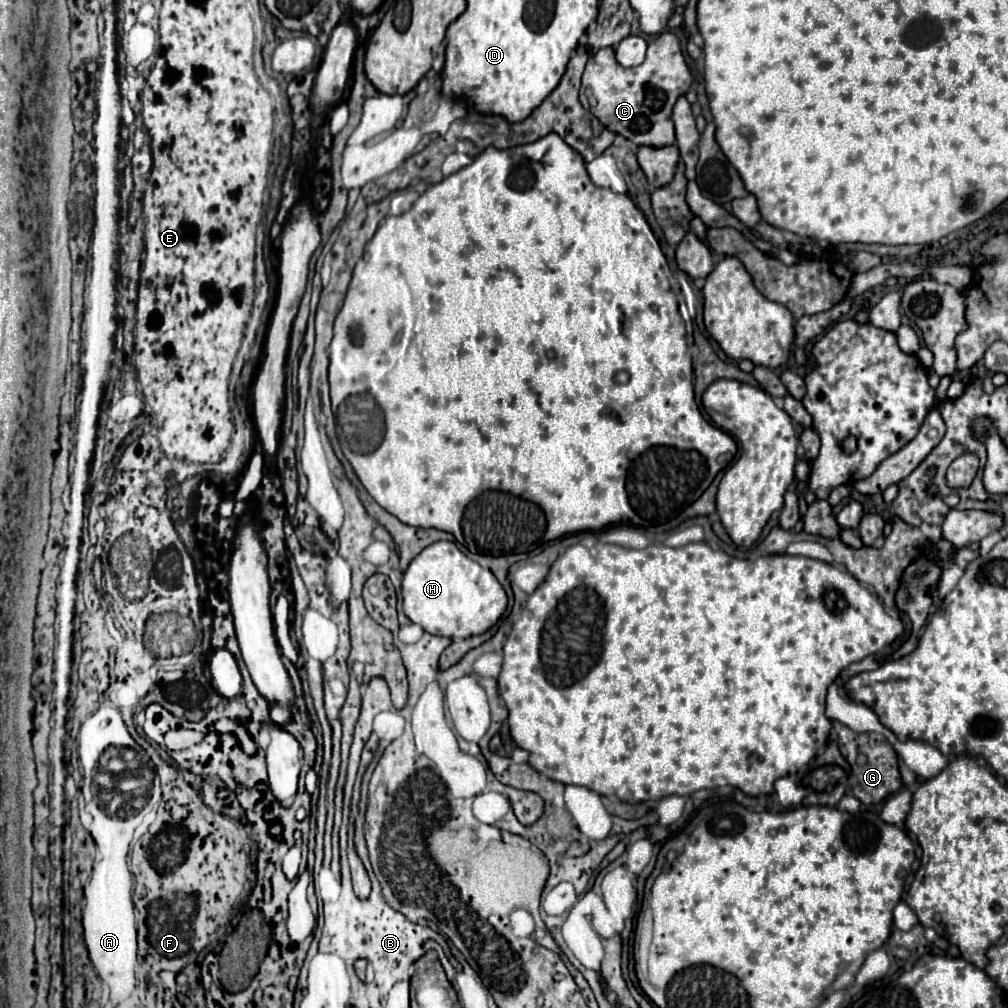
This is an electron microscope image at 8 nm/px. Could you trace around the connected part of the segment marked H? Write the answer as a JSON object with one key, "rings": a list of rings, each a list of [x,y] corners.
{"rings":[[[452,541],[428,545],[404,571],[402,597],[406,617],[430,635],[466,639],[492,629],[508,607],[508,597],[490,569],[468,559]]]}

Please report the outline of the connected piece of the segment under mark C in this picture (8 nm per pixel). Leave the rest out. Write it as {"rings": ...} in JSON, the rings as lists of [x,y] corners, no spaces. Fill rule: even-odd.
{"rings":[[[664,31],[650,43],[644,63],[636,67],[620,67],[612,47],[604,47],[594,57],[590,57],[582,77],[580,103],[584,109],[592,111],[604,127],[624,135],[634,145],[664,147],[676,139],[670,115],[678,95],[686,93],[690,83],[692,75],[680,51],[680,41],[674,33]]]}

